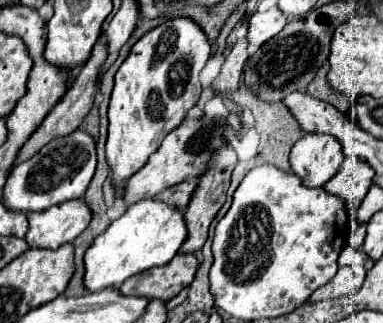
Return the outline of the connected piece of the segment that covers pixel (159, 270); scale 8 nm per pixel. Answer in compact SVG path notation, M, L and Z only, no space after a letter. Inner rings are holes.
M184 253L174 257L174 261L150 269L150 273L138 273L122 283L120 291L124 295L140 295L146 299L170 301L182 287L186 289L198 271L200 259L194 253Z

